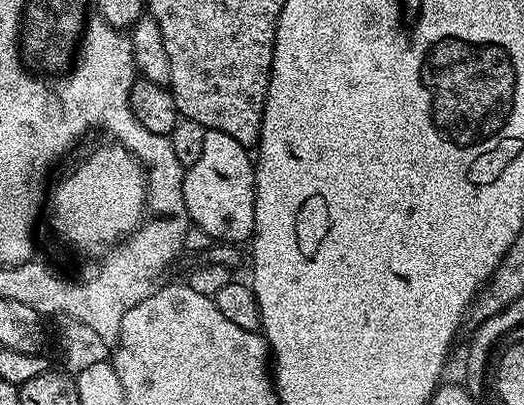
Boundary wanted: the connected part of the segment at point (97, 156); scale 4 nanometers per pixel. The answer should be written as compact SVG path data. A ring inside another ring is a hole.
M118 143L112 146L111 169L103 166L107 161L107 149L99 145L76 167L75 173L61 178L59 186L49 193L52 227L83 253L102 254L117 245L124 233L134 233L145 221L143 209L145 213L148 204L143 166L125 146Z

